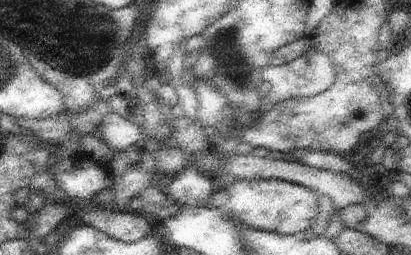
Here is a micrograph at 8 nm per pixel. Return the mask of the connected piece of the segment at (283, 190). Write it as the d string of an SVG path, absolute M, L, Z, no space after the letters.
M238 178L226 188L229 193L226 206L233 217L240 219L244 225L260 231L286 235L303 234L310 227L314 227L320 211L319 193L284 180Z

